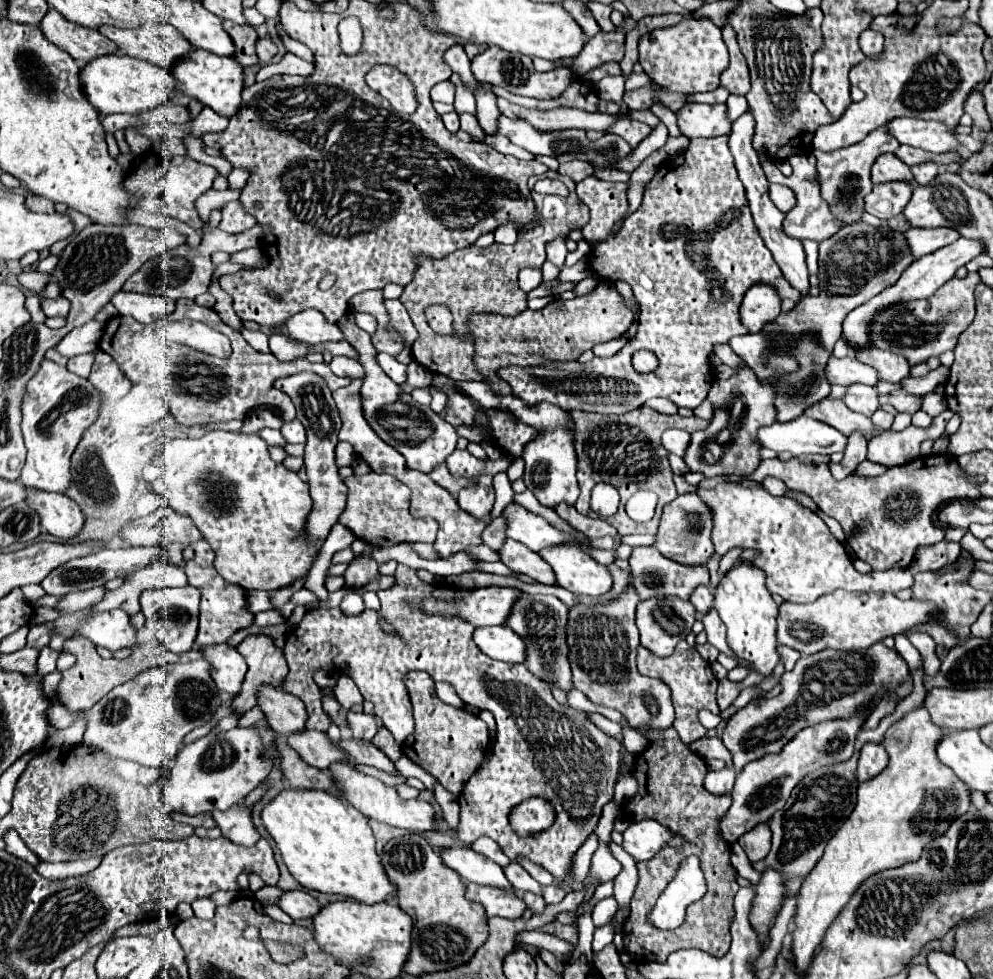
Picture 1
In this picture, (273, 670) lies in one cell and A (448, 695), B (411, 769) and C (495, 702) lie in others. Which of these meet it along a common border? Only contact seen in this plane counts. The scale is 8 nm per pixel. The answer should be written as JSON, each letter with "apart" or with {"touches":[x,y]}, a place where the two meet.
{"A":"apart","B":"apart","C":{"touches":[287,667]}}

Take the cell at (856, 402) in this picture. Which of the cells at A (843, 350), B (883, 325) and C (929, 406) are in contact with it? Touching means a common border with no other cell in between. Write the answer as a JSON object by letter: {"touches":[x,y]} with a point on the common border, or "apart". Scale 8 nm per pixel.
{"A":"apart","B":"apart","C":"apart"}

